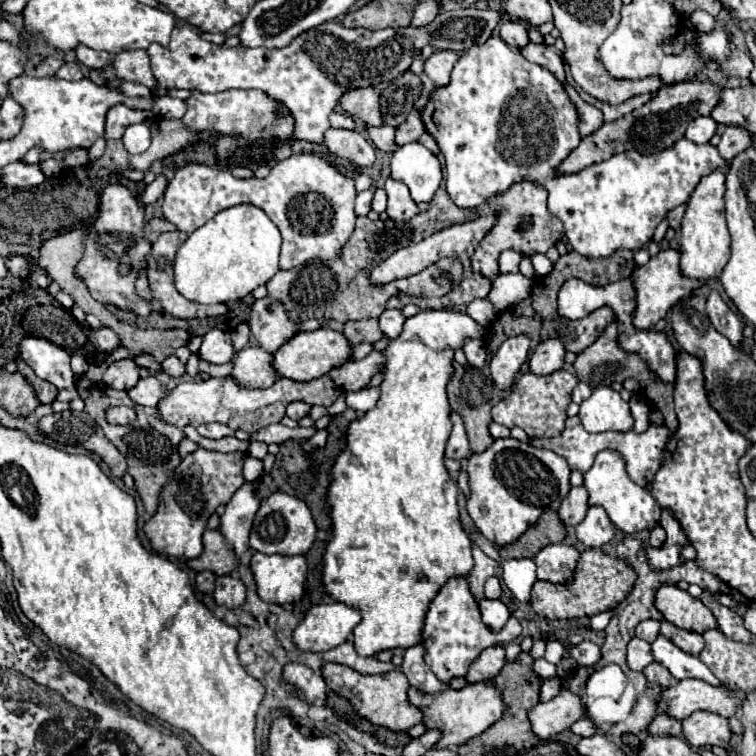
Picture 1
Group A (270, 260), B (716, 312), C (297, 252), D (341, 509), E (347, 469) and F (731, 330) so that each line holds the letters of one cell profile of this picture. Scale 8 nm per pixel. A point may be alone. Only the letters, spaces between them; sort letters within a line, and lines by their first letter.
A
B F
C
D E

